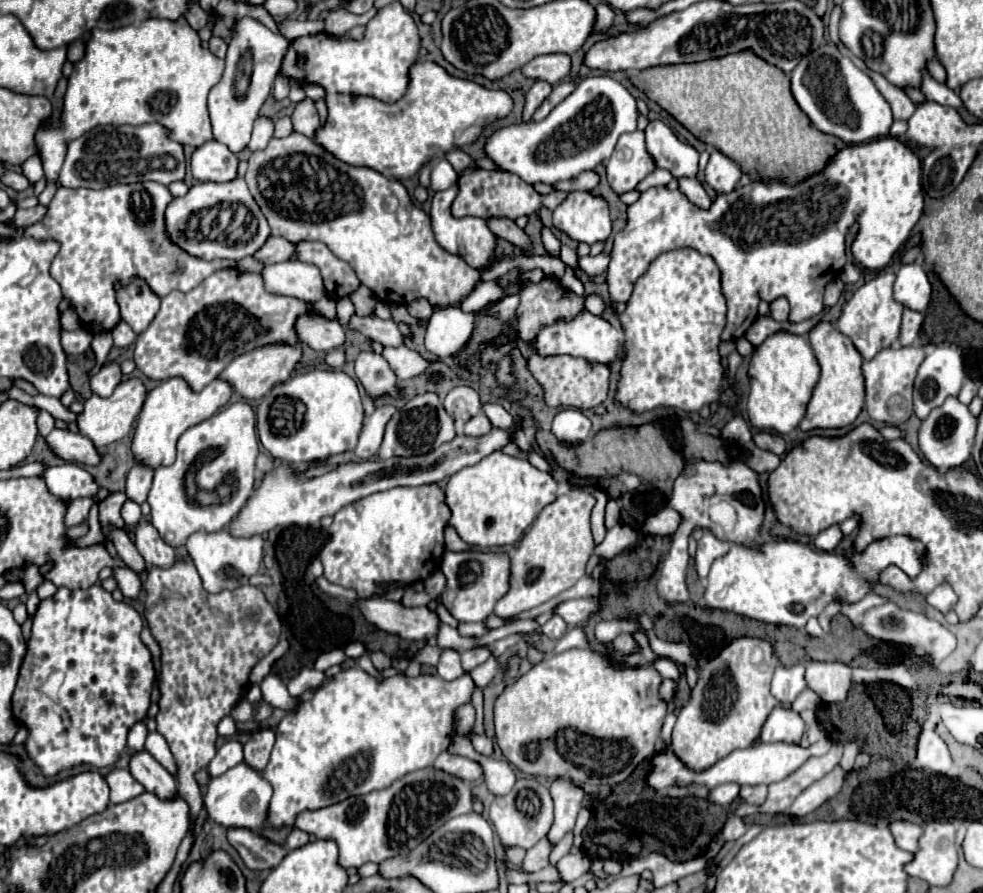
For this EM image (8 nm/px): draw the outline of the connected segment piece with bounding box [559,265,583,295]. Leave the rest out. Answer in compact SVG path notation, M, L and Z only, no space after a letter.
M567 265L565 275L563 275L559 281L561 281L561 287L563 287L563 289L569 289L569 291L575 293L575 295L583 295L583 283L575 277L575 269L573 269L573 267Z

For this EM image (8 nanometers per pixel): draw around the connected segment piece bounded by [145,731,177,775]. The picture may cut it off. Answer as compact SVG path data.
M151 731L149 737L147 737L147 743L145 743L145 749L173 775L177 775L177 761L165 741L165 737L161 737L161 733L157 731Z

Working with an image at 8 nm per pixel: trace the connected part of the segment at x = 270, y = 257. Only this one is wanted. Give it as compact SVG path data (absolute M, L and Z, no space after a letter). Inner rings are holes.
M269 237L269 241L265 241L265 245L261 249L257 249L257 253L253 255L257 261L261 261L263 265L271 265L271 263L279 263L279 261L287 261L293 257L293 243L289 243L283 237Z

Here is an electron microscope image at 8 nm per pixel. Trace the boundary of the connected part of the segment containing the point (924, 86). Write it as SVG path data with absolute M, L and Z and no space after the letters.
M927 69L921 71L921 91L925 93L927 101L935 101L939 105L949 105L955 109L961 107L959 95L953 89L949 89L945 83L939 83Z

